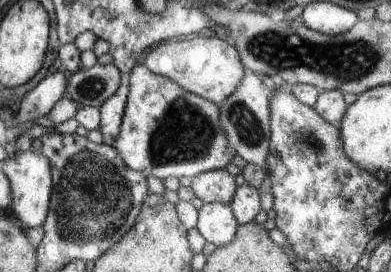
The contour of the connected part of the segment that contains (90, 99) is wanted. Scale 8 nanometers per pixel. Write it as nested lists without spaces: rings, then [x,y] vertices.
[[[96,63],[91,68],[82,67],[67,79],[66,95],[78,106],[100,108],[118,90],[121,72],[114,63]]]

